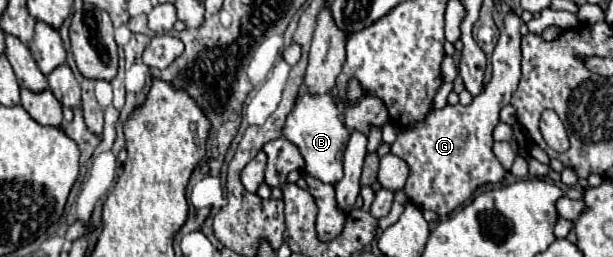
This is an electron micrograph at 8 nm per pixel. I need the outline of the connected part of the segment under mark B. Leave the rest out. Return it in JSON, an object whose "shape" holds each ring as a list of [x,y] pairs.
{"shape":[[[304,92],[296,100],[292,112],[288,114],[282,134],[286,140],[290,140],[300,150],[300,154],[304,158],[304,170],[310,176],[322,180],[324,184],[340,182],[342,156],[344,156],[344,146],[350,138],[350,130],[346,128],[342,116],[340,116],[340,104],[332,96],[332,92],[328,92],[328,94]]]}

